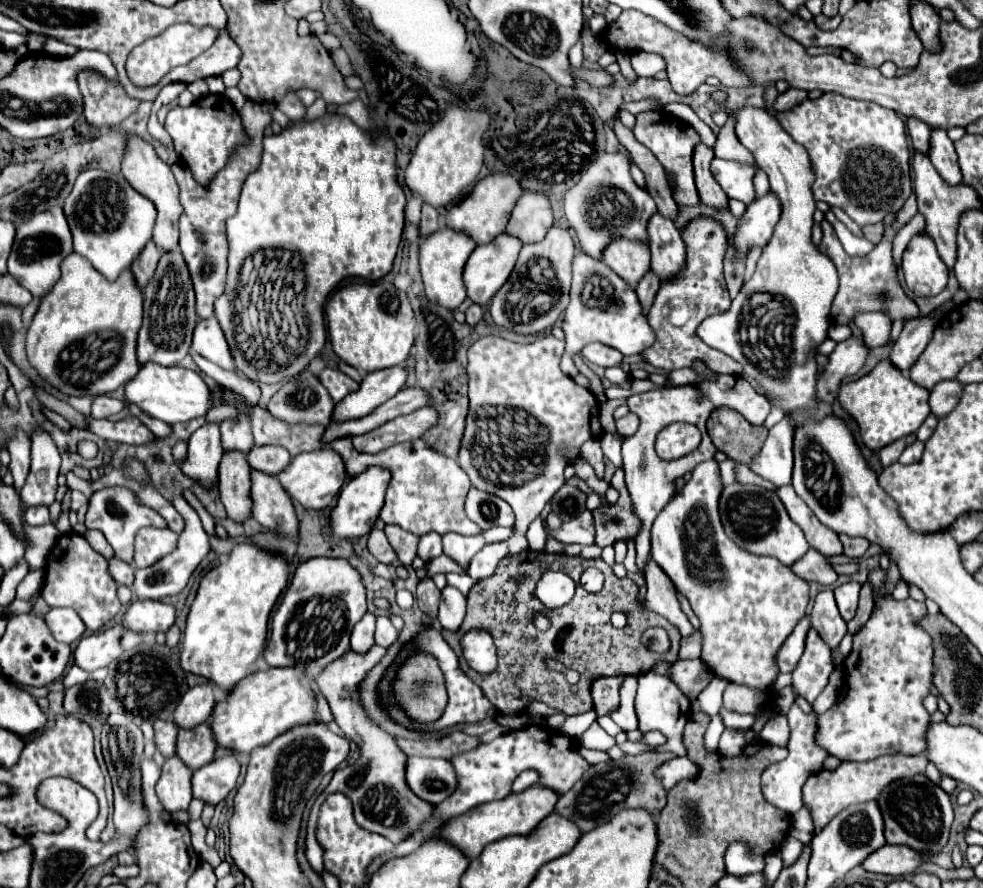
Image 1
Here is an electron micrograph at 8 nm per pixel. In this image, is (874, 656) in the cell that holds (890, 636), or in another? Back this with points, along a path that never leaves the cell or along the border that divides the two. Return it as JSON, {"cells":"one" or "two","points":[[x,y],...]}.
{"cells":"one","points":[[875,657]]}

